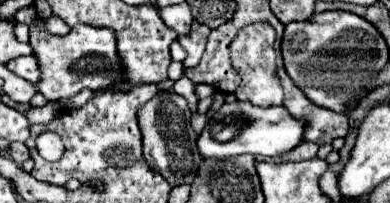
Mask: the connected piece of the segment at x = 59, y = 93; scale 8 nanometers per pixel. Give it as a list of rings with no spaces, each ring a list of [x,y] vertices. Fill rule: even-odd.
[[[36,19],[30,25],[30,45],[42,69],[38,91],[50,101],[72,97],[82,89],[116,89],[116,85],[120,85],[124,79],[124,67],[116,51],[116,33],[112,29],[76,25],[66,37],[56,37],[46,31],[40,19]]]

